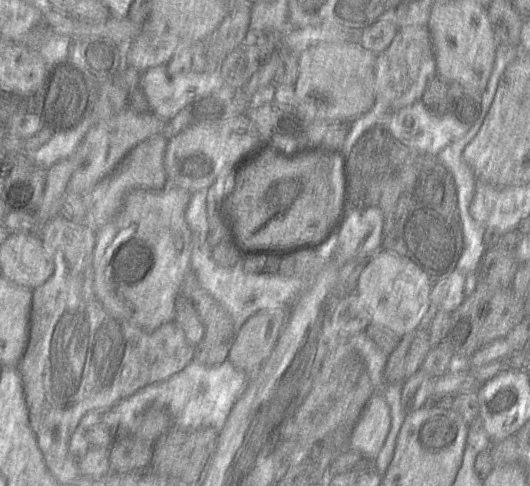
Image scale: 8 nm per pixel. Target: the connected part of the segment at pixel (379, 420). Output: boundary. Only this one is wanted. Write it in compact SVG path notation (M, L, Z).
M374 393L354 427L350 449L376 459L386 441L390 426L390 409L384 395Z

